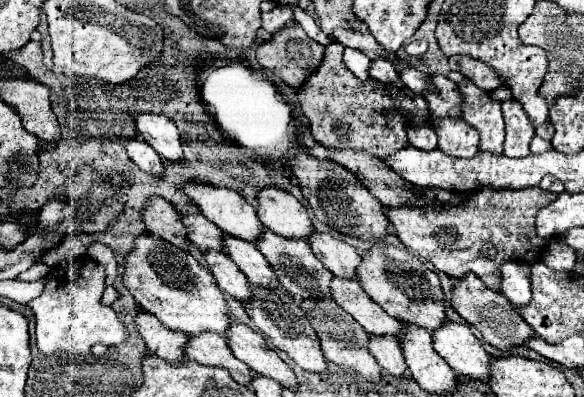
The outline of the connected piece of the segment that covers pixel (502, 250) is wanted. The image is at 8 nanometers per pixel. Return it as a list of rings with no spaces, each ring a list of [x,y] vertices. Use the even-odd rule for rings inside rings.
[[[540,186],[522,190],[482,188],[460,206],[434,204],[424,208],[390,208],[388,220],[400,242],[412,254],[428,258],[434,268],[456,268],[456,278],[474,272],[490,290],[500,292],[500,264],[516,258],[526,262],[528,252],[538,256],[548,244],[548,240],[536,236],[534,220],[536,212],[552,200],[556,200],[556,194]]]

